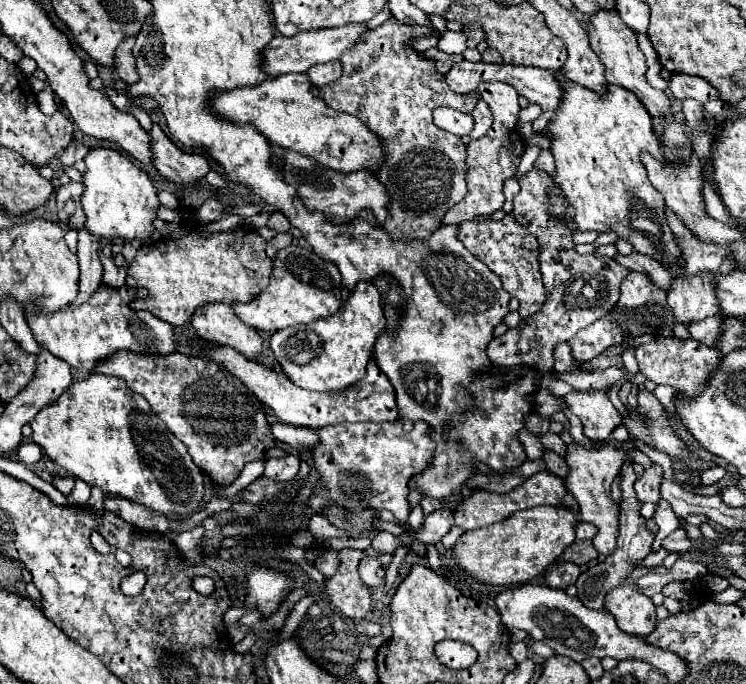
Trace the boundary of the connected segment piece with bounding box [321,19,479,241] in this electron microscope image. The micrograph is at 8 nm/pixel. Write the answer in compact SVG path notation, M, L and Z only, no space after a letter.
M393 19L367 31L341 55L343 77L337 83L321 87L321 97L331 109L353 113L383 145L385 159L379 167L371 169L389 195L383 229L393 239L425 241L439 229L445 211L467 195L467 147L457 135L437 129L433 109L453 107L461 113L471 113L479 93L457 95L449 91L445 75L433 69L423 71L423 67L435 65L433 61L419 59L417 51L405 45L415 35L429 35L429 31L425 27L407 27Z

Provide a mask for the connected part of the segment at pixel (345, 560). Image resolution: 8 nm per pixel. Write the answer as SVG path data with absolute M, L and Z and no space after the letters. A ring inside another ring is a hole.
M343 549L341 569L335 577L327 579L325 595L329 603L349 619L363 619L371 607L371 593L363 585L357 573L357 565L363 559L363 551Z

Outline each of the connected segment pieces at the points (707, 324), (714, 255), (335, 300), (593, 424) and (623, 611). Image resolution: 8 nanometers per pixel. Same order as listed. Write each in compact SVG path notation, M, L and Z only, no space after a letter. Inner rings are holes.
M721 317L701 319L701 323L685 323L689 335L705 345L713 345L721 333Z
M665 211L667 225L671 227L677 247L683 253L685 259L685 269L679 273L689 273L689 271L717 271L721 261L727 257L727 249L713 245L713 243L701 243L685 225L681 223L679 217L675 217L673 211Z
M289 245L277 251L269 277L269 287L265 287L253 303L233 303L235 315L257 331L275 333L291 325L329 317L341 307L341 273L333 263L321 259L309 247Z
M571 391L563 397L571 413L583 423L583 435L593 441L605 441L621 425L621 415L603 391Z
M645 569L633 571L619 587L611 589L605 595L605 609L613 613L621 631L647 637L657 621L653 601L637 585L641 575L645 575Z

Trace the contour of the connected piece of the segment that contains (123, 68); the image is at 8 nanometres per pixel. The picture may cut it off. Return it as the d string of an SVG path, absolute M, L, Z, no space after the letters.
M125 39L125 43L121 43L121 47L117 47L117 55L115 55L115 69L117 75L125 81L125 83L135 83L137 71L135 71L135 59L131 55L131 47L133 47L135 39Z

